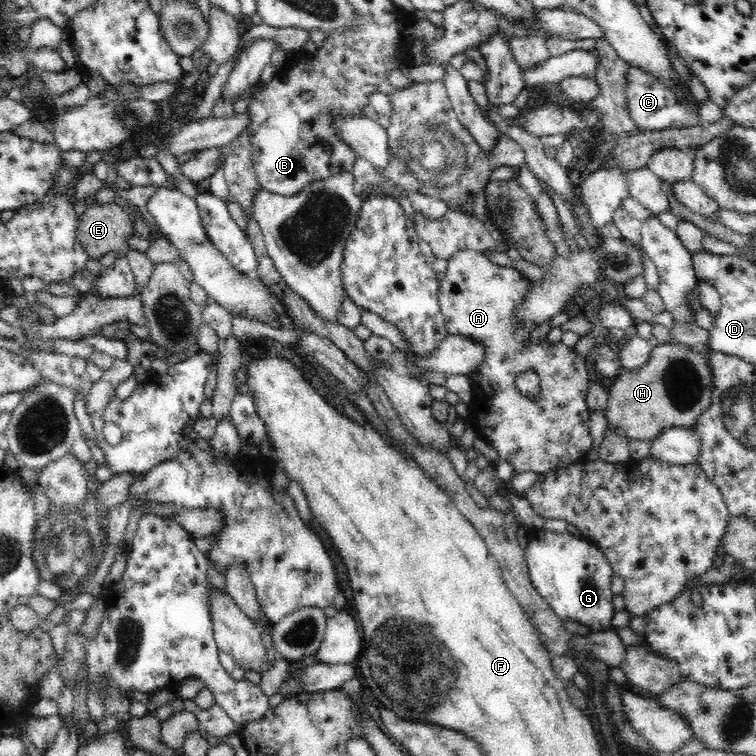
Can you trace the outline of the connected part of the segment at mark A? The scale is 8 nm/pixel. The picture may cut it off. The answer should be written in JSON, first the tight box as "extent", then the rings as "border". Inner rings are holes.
{"extent":[439,249,592,472],"border":[[[472,249],[456,251],[448,260],[444,280],[439,282],[439,306],[446,322],[448,335],[472,339],[474,343],[484,343],[486,352],[476,370],[467,374],[475,396],[473,426],[482,439],[487,440],[500,459],[508,461],[519,472],[558,470],[559,466],[572,464],[578,459],[591,455],[592,436],[590,435],[591,411],[587,406],[587,394],[592,374],[588,358],[580,356],[573,348],[564,344],[549,344],[547,338],[531,342],[530,334],[537,326],[517,324],[515,311],[533,288],[534,280],[526,278],[522,272],[510,266],[501,266],[488,260],[484,254]],[[533,370],[540,377],[540,397],[532,400],[520,395],[516,387],[516,376],[520,372]]]}

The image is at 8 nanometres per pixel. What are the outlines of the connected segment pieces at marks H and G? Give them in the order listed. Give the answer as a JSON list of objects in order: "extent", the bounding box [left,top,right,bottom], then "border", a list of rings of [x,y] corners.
[{"extent":[604,343,712,440],"border":[[[660,343],[653,348],[648,362],[636,370],[622,370],[607,389],[608,403],[604,414],[610,429],[620,429],[632,440],[650,440],[664,429],[672,427],[692,427],[696,420],[712,405],[712,369],[708,365],[708,354],[699,354],[680,344]]]},{"extent":[525,529,614,631],"border":[[[548,529],[530,532],[525,549],[530,580],[548,606],[568,622],[580,622],[590,631],[607,631],[613,628],[612,605],[614,593],[610,589],[613,568],[602,550],[584,537],[570,535],[568,531],[556,533]]]}]

